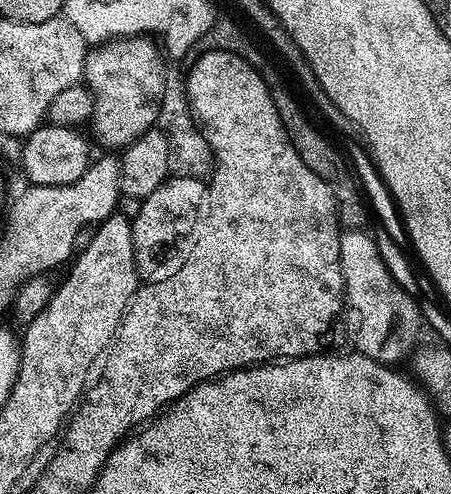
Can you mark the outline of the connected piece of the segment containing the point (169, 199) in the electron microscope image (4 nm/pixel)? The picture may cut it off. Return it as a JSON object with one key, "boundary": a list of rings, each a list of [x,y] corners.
{"boundary":[[[174,177],[166,179],[163,185],[159,185],[159,189],[155,189],[155,193],[142,199],[139,215],[131,220],[133,260],[137,263],[137,273],[142,280],[151,283],[167,281],[167,277],[171,277],[171,273],[175,273],[181,268],[182,260],[169,254],[185,238],[188,240],[198,230],[206,203],[207,187],[202,180]]]}

